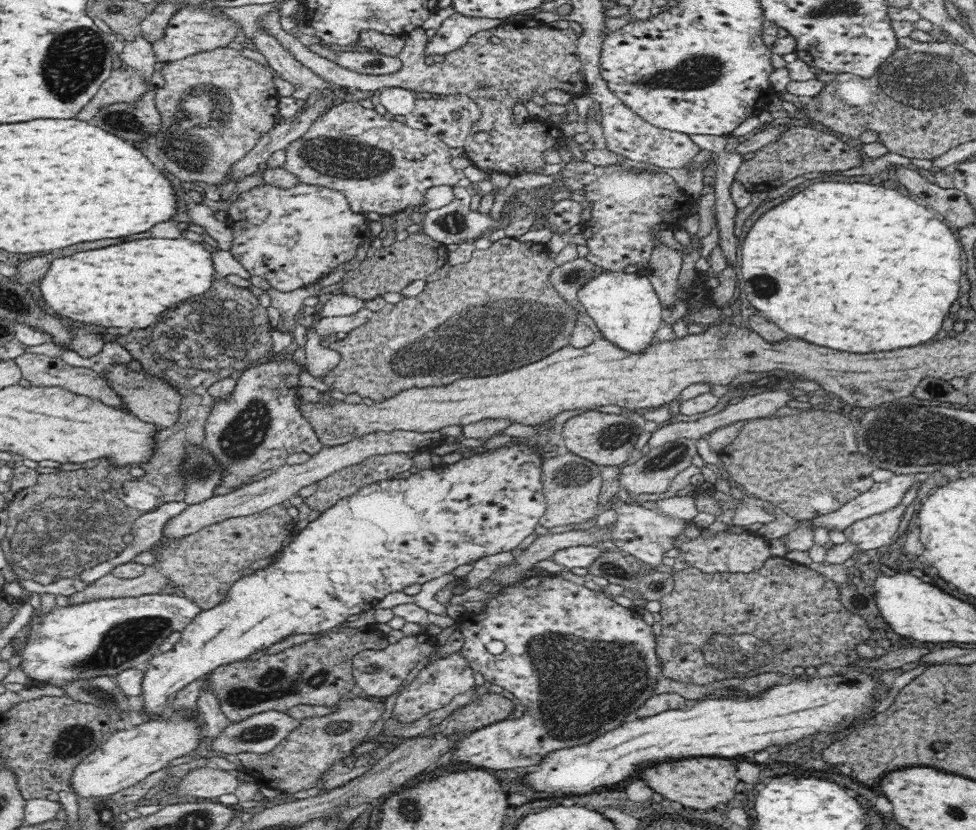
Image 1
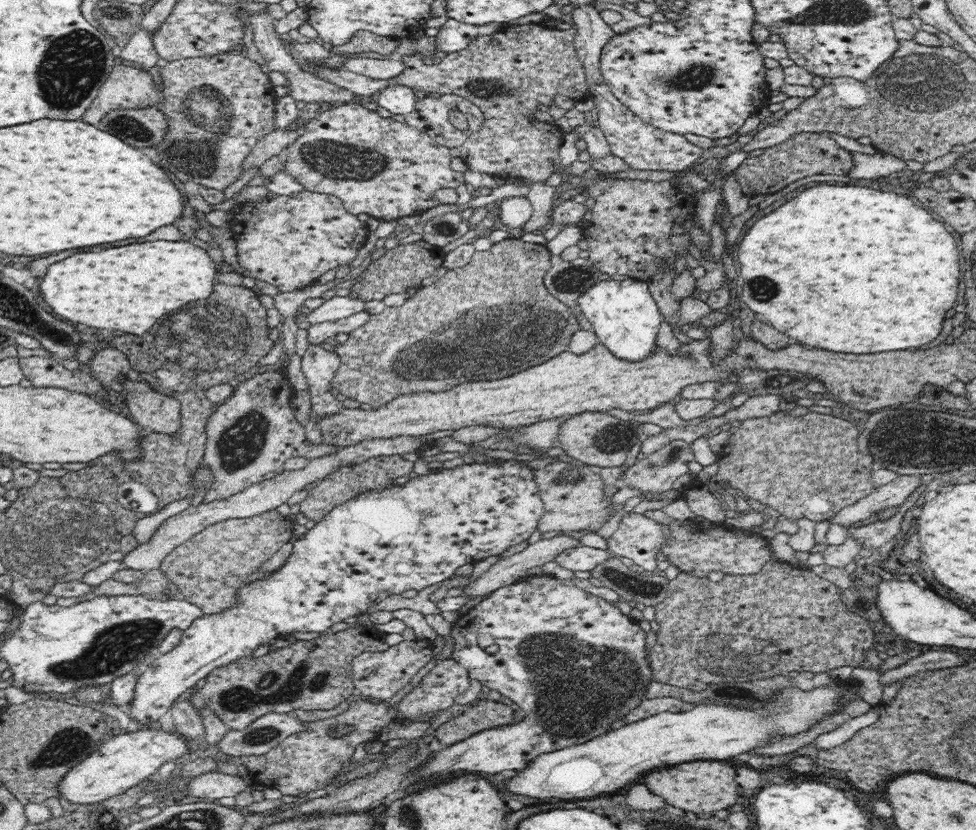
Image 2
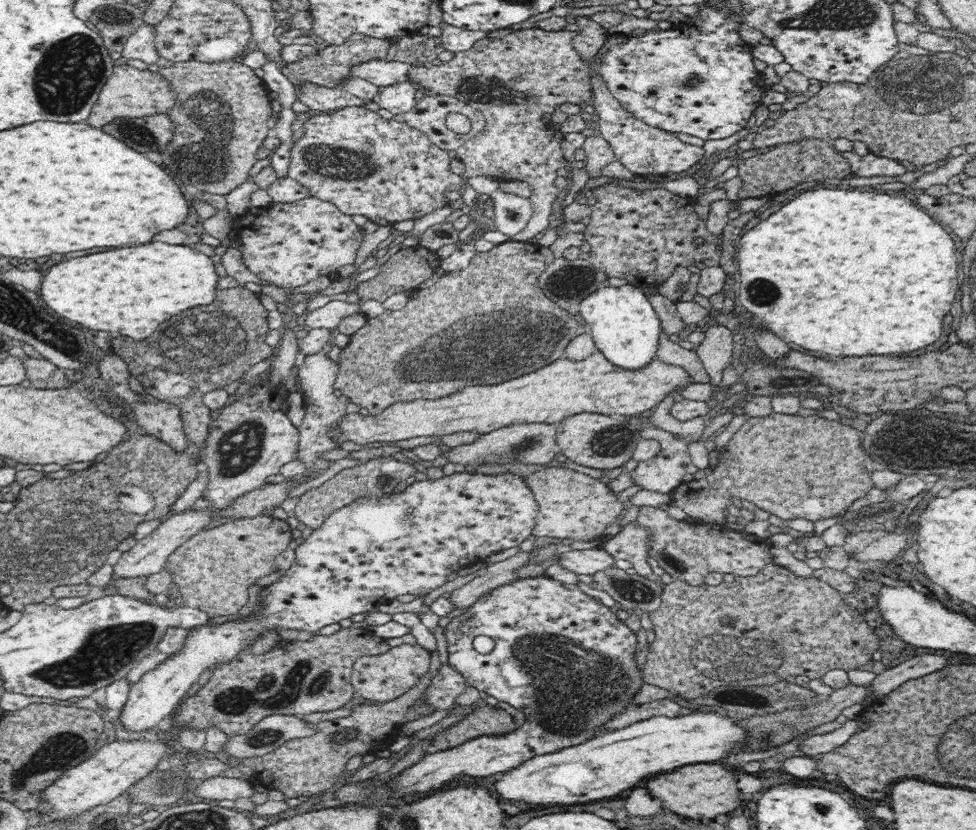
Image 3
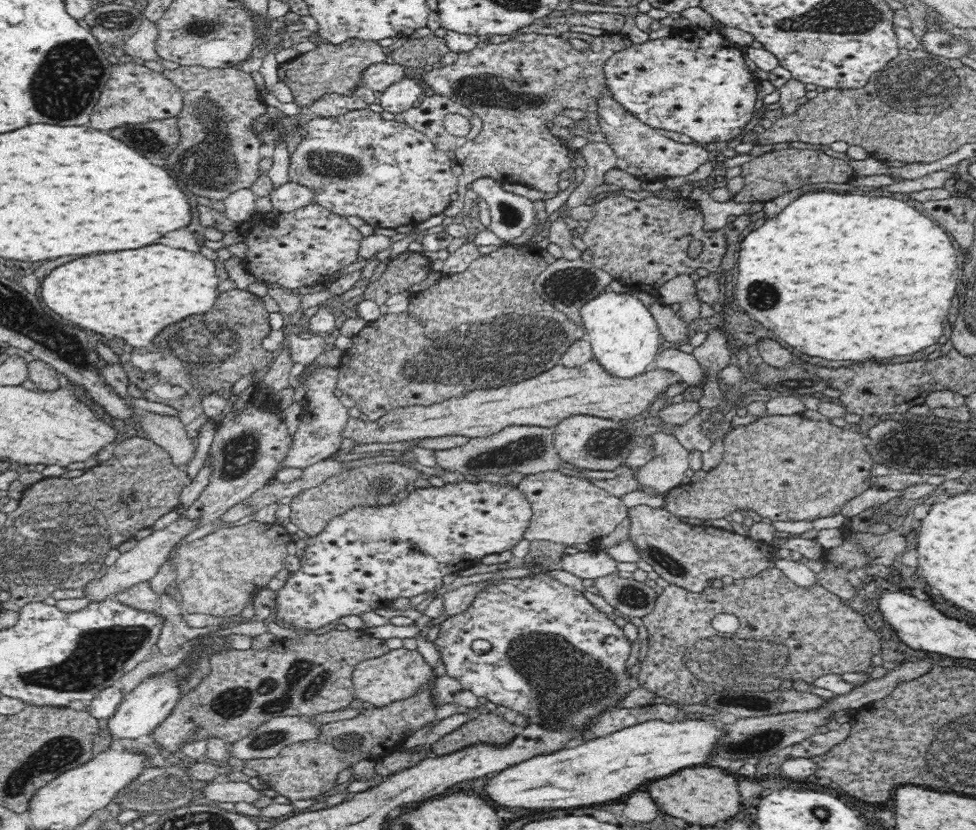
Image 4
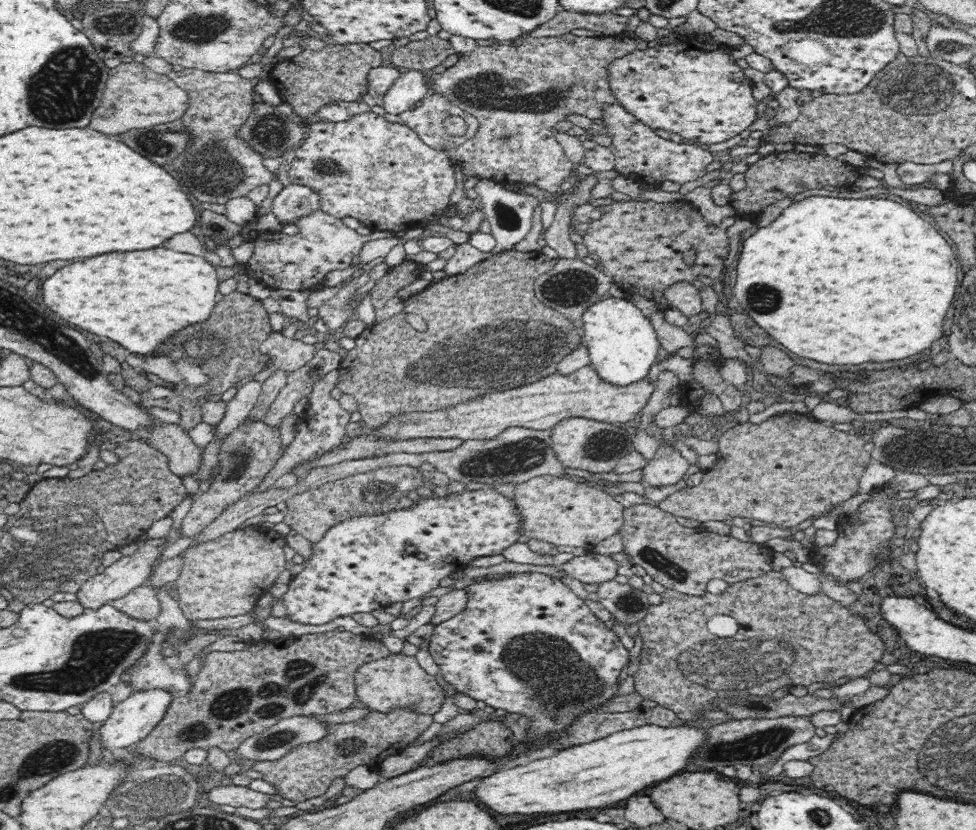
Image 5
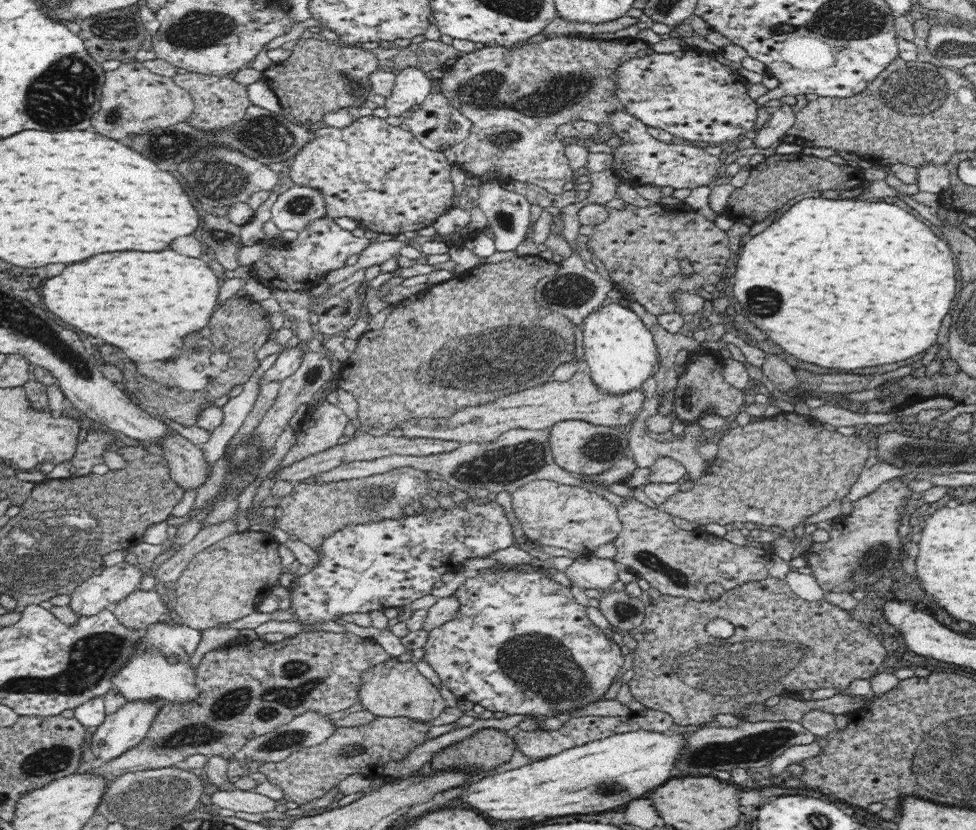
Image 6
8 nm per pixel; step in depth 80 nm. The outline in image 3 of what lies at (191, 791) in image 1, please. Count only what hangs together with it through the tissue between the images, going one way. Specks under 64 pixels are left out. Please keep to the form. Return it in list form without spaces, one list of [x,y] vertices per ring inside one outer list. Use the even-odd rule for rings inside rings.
[[[213,777],[203,780],[195,790],[195,796],[200,798],[209,798],[213,803],[220,800],[236,800],[238,798],[251,798],[254,791],[254,785],[248,780],[236,779],[236,777]]]

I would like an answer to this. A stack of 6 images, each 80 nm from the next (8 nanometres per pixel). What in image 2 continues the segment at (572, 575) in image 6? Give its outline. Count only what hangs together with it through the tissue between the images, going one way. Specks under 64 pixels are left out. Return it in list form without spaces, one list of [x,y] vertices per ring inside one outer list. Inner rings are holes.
[[[579,545],[566,549],[556,556],[555,561],[573,572],[591,572],[596,565],[607,561],[612,554],[608,550]]]

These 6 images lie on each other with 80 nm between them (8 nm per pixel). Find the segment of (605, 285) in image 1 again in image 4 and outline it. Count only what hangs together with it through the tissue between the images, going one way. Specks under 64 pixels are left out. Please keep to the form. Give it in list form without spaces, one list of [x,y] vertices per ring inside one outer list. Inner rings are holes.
[[[611,290],[600,294],[582,306],[580,309],[581,320],[585,331],[586,340],[590,343],[593,353],[593,359],[596,360],[611,376],[630,380],[650,370],[658,358],[658,348],[662,343],[658,330],[658,325],[652,317],[652,313],[644,307],[644,304],[634,296],[628,293],[617,294]]]

